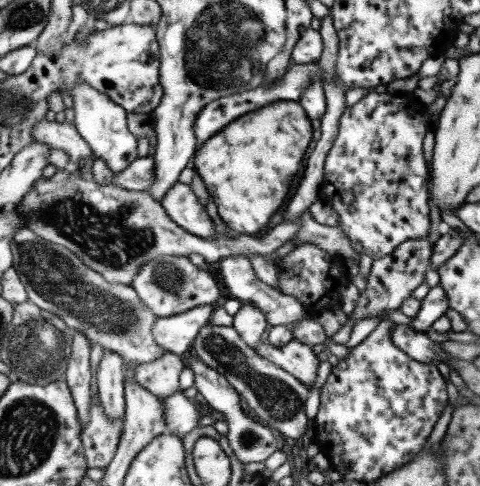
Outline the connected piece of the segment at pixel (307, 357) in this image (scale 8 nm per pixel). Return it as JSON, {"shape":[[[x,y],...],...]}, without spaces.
{"shape":[[[262,338],[258,340],[254,350],[260,357],[266,358],[270,363],[281,367],[286,373],[294,376],[308,389],[313,387],[319,361],[316,358],[317,355],[314,355],[308,345],[291,340],[285,345],[274,347]]]}

